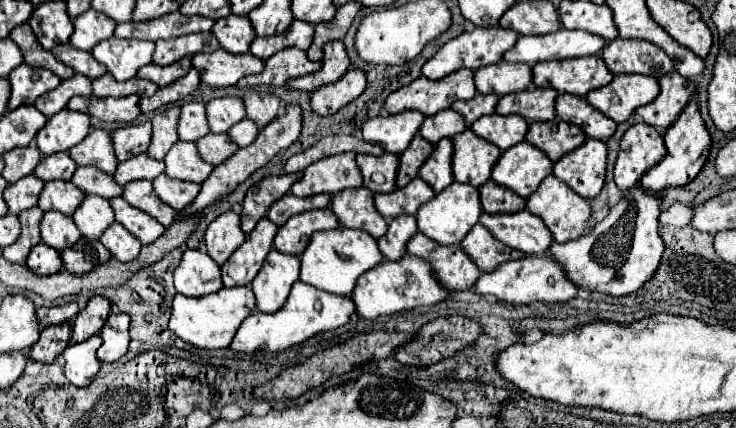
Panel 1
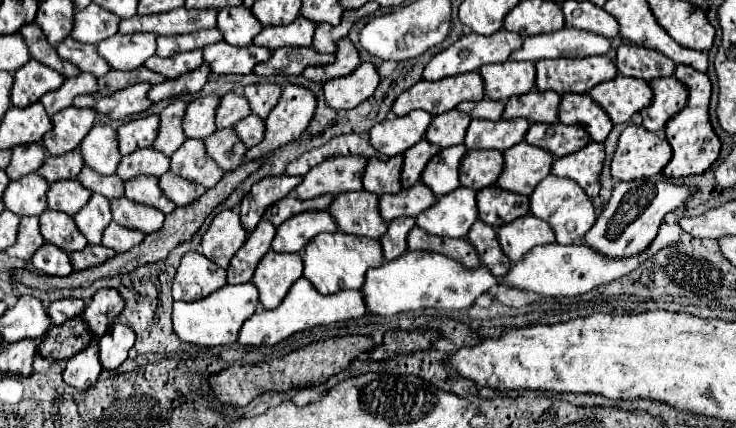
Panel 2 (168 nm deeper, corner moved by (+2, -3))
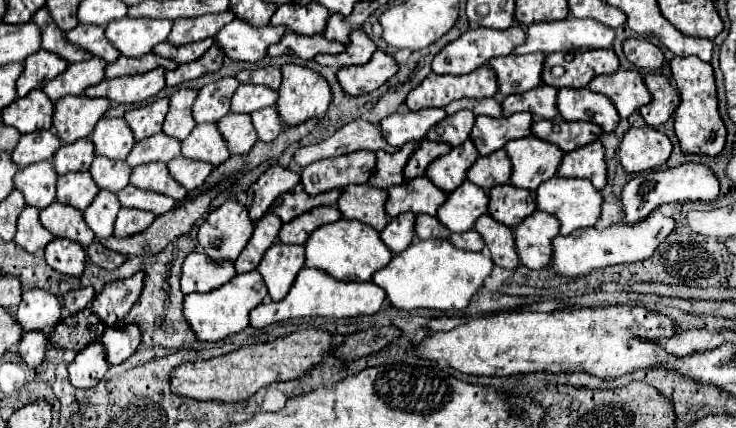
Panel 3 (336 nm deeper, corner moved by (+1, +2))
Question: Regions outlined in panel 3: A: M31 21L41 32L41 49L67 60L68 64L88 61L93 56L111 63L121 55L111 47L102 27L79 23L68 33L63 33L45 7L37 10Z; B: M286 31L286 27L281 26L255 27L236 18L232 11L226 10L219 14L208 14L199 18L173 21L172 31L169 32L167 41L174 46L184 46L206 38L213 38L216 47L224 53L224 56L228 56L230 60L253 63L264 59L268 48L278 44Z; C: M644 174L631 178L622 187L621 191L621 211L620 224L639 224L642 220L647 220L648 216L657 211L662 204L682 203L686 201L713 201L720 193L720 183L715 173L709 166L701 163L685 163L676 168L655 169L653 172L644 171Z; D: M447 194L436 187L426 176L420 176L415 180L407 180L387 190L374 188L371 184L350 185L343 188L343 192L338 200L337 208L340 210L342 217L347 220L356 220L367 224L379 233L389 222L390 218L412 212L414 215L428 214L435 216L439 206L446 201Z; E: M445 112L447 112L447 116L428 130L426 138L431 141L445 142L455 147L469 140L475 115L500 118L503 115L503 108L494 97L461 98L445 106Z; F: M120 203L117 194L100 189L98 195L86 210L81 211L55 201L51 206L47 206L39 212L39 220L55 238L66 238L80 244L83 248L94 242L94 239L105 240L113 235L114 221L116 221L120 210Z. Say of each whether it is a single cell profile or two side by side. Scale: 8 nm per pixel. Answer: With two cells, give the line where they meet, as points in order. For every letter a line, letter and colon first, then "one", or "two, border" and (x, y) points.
A: two, border (65, 33), (65, 37), (73, 45), (81, 47), (92, 56)
B: two, border (236, 18), (226, 23), (213, 37)
C: one
D: two, border (387, 190), (384, 210), (389, 218)
E: two, border (447, 115), (462, 108), (468, 109), (474, 115)
F: two, border (83, 211), (83, 222), (94, 234), (95, 238)

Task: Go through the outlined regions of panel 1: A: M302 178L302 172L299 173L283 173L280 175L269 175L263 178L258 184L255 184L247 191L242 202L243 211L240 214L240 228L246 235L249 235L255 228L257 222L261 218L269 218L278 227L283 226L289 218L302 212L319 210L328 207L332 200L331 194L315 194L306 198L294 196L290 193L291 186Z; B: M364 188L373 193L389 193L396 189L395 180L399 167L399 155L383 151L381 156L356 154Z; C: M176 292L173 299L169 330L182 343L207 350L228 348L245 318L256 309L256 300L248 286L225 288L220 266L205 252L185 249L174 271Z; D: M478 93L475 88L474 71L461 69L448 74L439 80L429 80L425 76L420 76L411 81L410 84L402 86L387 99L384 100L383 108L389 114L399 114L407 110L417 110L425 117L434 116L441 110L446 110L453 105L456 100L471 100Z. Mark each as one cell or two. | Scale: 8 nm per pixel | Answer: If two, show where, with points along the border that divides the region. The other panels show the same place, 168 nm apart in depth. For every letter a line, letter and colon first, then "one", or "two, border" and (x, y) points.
A: two, border (289, 193), (287, 192), (279, 197), (270, 206), (265, 214), (266, 216)
B: one
C: two, border (223, 287), (200, 296), (178, 293)
D: one

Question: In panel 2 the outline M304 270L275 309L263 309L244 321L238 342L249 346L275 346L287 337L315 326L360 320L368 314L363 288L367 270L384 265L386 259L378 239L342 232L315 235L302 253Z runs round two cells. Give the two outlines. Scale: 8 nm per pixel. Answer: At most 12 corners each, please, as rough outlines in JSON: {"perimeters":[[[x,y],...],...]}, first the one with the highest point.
{"perimeters":[[[315,235],[303,277],[319,293],[361,290],[384,265],[378,239]],[[301,276],[238,342],[275,346],[315,326],[368,314],[359,289],[321,294]]]}

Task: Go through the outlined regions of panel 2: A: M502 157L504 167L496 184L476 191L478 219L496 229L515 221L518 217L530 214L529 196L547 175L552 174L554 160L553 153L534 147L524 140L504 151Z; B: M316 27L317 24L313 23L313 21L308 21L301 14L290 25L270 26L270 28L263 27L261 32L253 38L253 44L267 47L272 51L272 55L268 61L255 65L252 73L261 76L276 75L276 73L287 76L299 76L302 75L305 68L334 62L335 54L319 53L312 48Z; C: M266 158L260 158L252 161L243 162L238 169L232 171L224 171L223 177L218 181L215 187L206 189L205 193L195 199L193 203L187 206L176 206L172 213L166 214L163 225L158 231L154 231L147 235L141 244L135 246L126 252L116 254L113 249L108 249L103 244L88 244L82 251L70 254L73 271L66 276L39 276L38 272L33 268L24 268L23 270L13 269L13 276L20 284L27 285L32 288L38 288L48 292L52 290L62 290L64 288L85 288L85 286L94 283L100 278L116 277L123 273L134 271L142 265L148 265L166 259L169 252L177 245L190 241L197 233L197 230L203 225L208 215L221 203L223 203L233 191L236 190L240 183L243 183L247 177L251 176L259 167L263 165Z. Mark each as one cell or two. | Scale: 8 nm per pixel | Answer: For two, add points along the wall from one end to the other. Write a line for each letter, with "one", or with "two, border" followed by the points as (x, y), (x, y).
A: two, border (496, 183), (500, 188), (528, 196)
B: two, border (311, 47), (283, 45), (272, 52)
C: two, border (115, 253), (97, 266), (73, 270)

